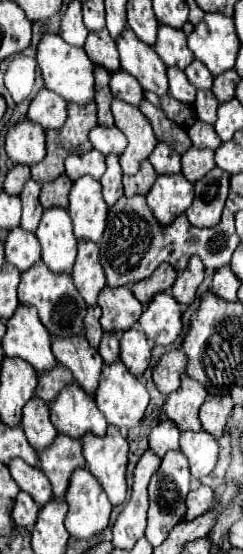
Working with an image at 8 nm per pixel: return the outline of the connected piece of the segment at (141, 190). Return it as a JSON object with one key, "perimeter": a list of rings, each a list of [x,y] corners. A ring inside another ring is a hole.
{"perimeter":[[[149,161],[141,163],[141,169],[133,177],[123,177],[123,187],[125,187],[125,197],[133,195],[147,195],[149,189],[153,187],[153,181],[157,179],[157,173]]]}

